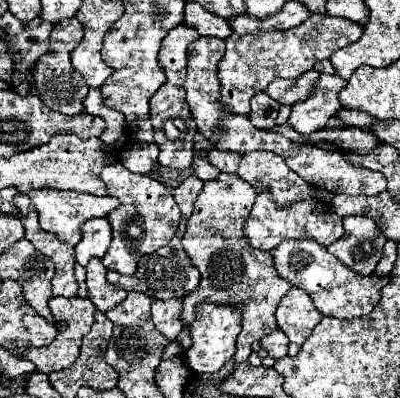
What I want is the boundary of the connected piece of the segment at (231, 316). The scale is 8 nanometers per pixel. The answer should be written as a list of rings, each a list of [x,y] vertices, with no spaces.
[[[201,304],[197,308],[197,318],[191,324],[191,340],[193,340],[193,344],[185,352],[187,364],[199,374],[219,372],[225,366],[225,362],[235,354],[235,340],[237,340],[237,334],[241,332],[239,320],[241,320],[241,312],[237,312],[237,308]]]

